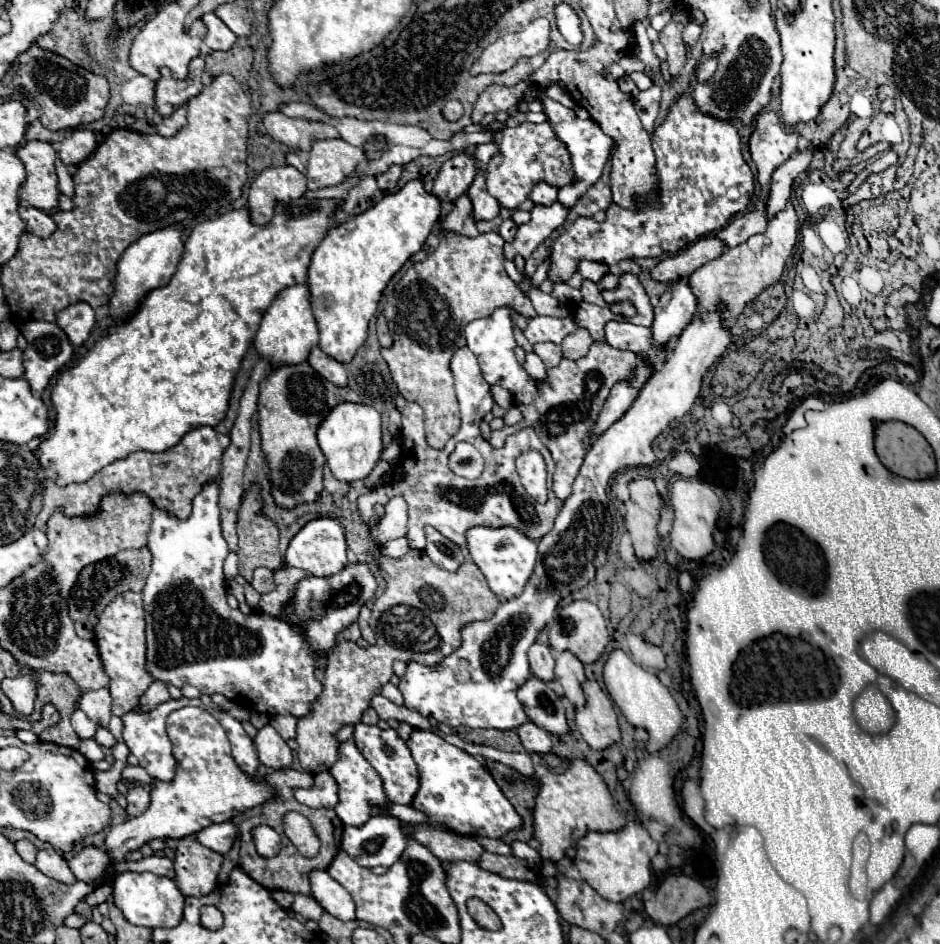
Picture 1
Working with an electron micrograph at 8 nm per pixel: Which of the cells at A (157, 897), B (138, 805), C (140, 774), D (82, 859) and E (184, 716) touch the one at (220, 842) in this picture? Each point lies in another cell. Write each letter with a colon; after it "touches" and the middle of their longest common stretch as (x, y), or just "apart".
A: apart
B: apart
C: apart
D: apart
E: touches (212, 824)

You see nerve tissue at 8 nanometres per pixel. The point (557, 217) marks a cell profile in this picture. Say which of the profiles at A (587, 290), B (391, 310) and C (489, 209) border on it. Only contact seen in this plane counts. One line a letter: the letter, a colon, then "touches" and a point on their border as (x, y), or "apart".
A: apart
B: touches (503, 251)
C: apart

